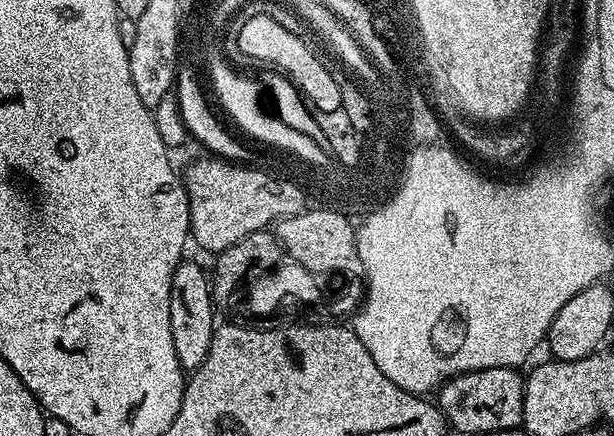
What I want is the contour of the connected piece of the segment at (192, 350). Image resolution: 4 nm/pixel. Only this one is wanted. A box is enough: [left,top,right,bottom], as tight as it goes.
[169,257,217,372]

